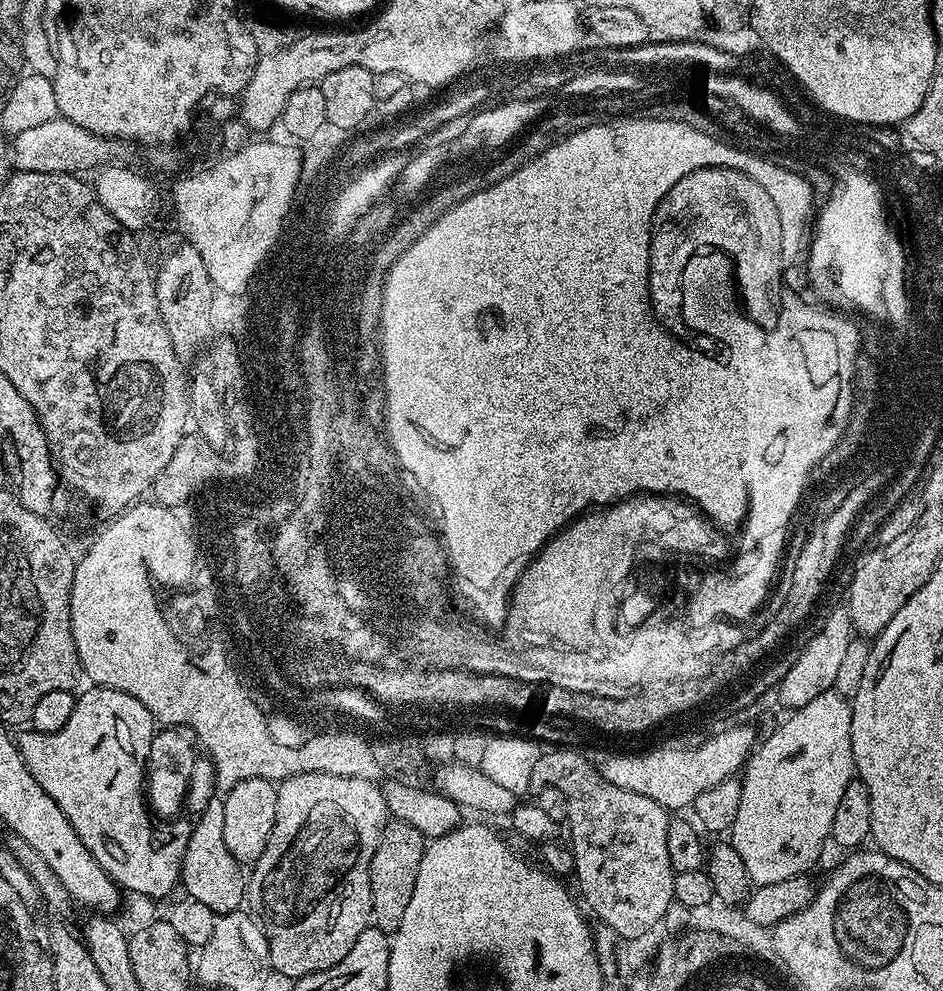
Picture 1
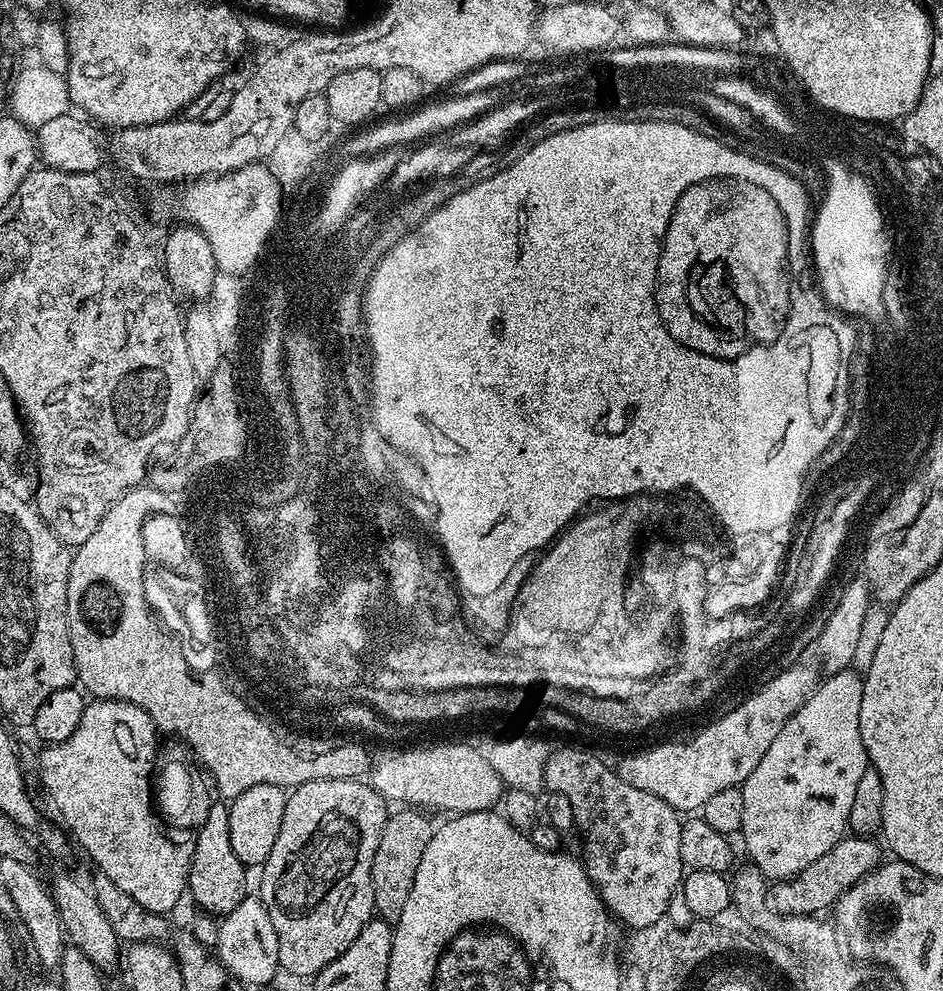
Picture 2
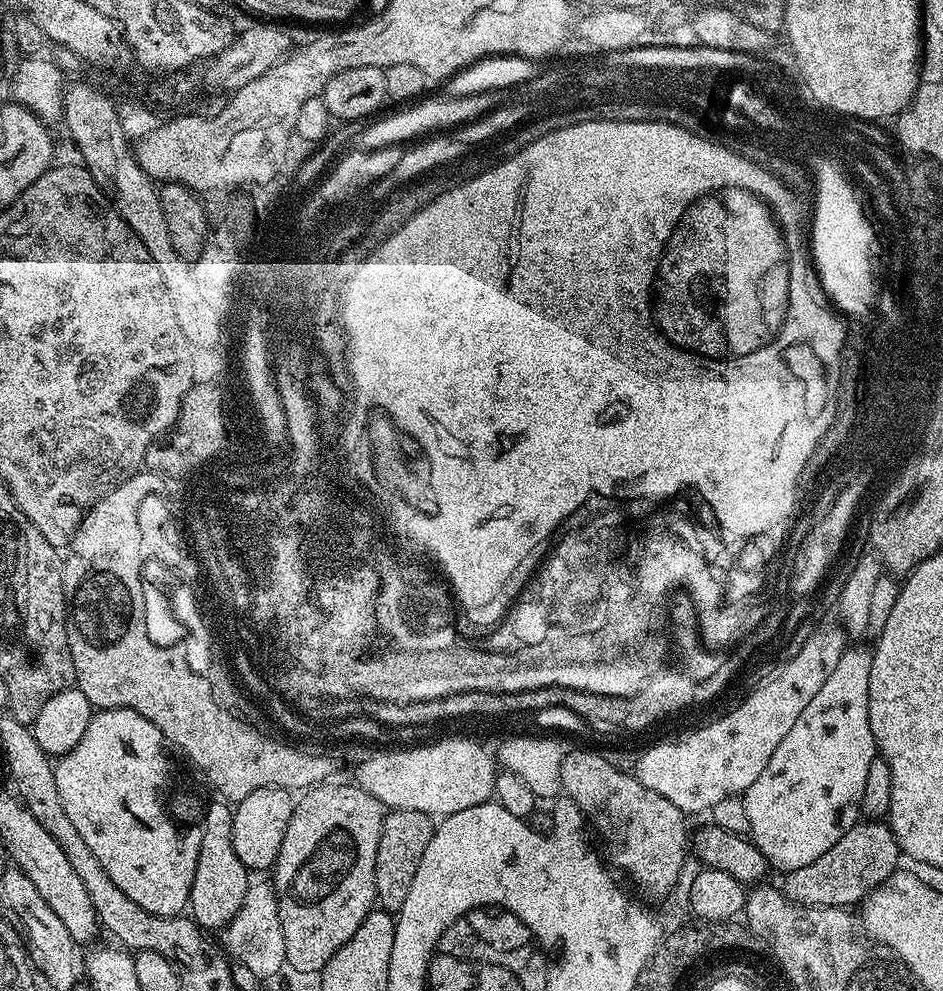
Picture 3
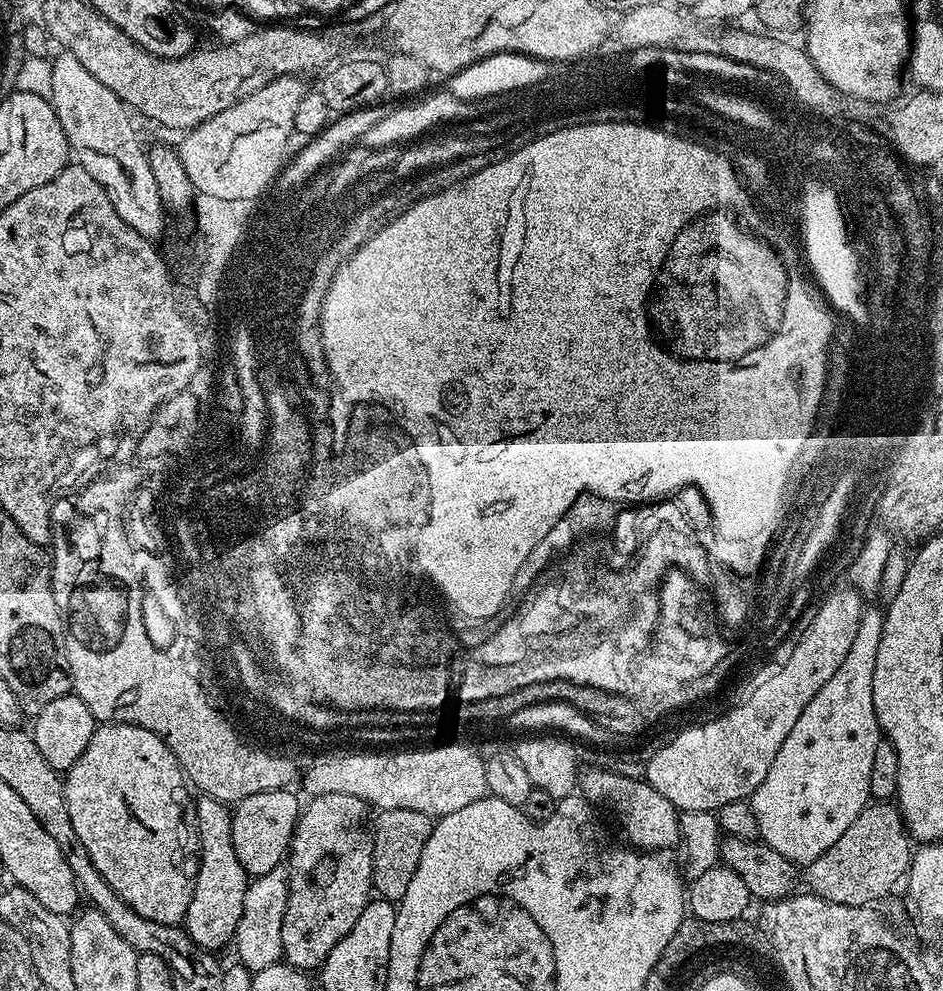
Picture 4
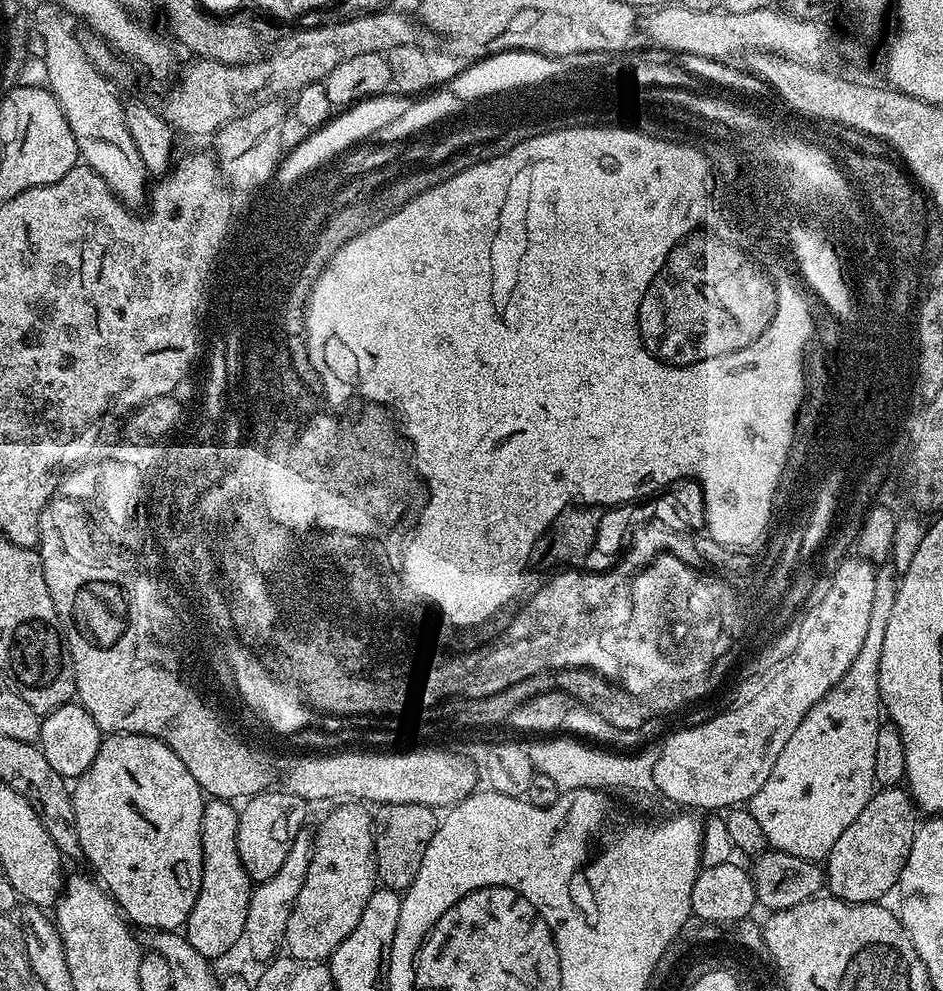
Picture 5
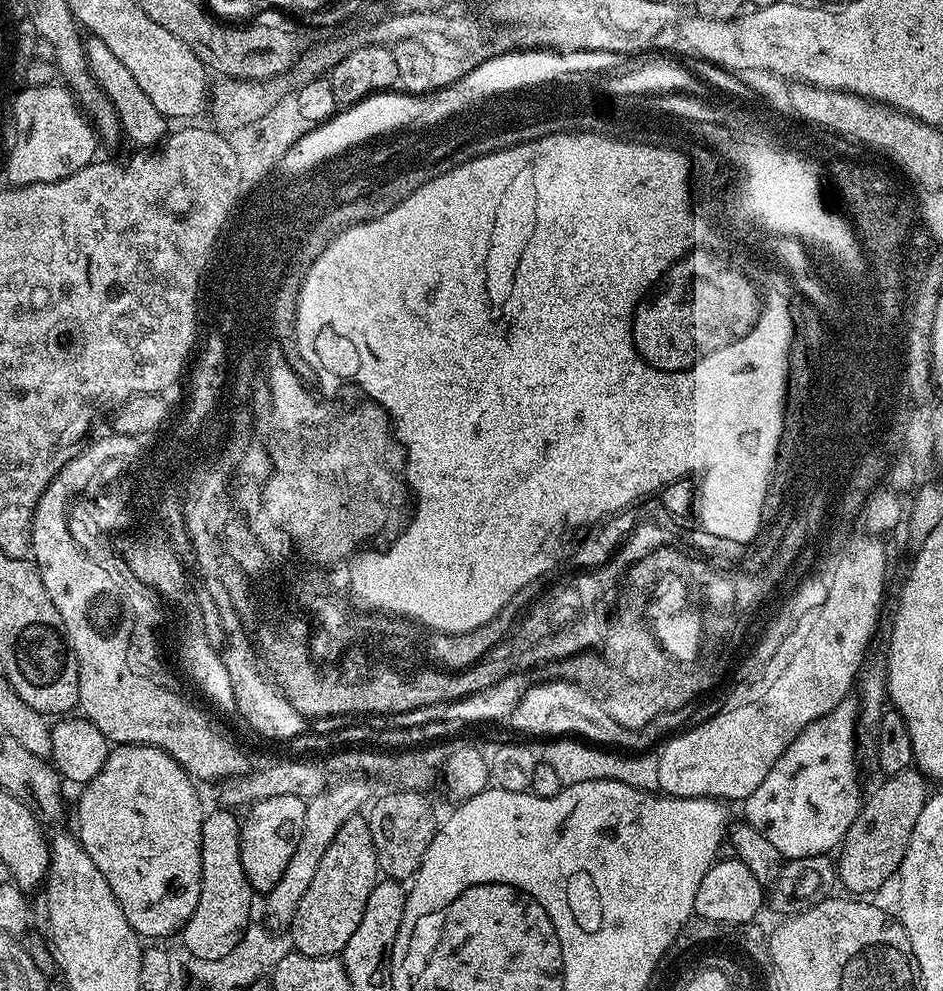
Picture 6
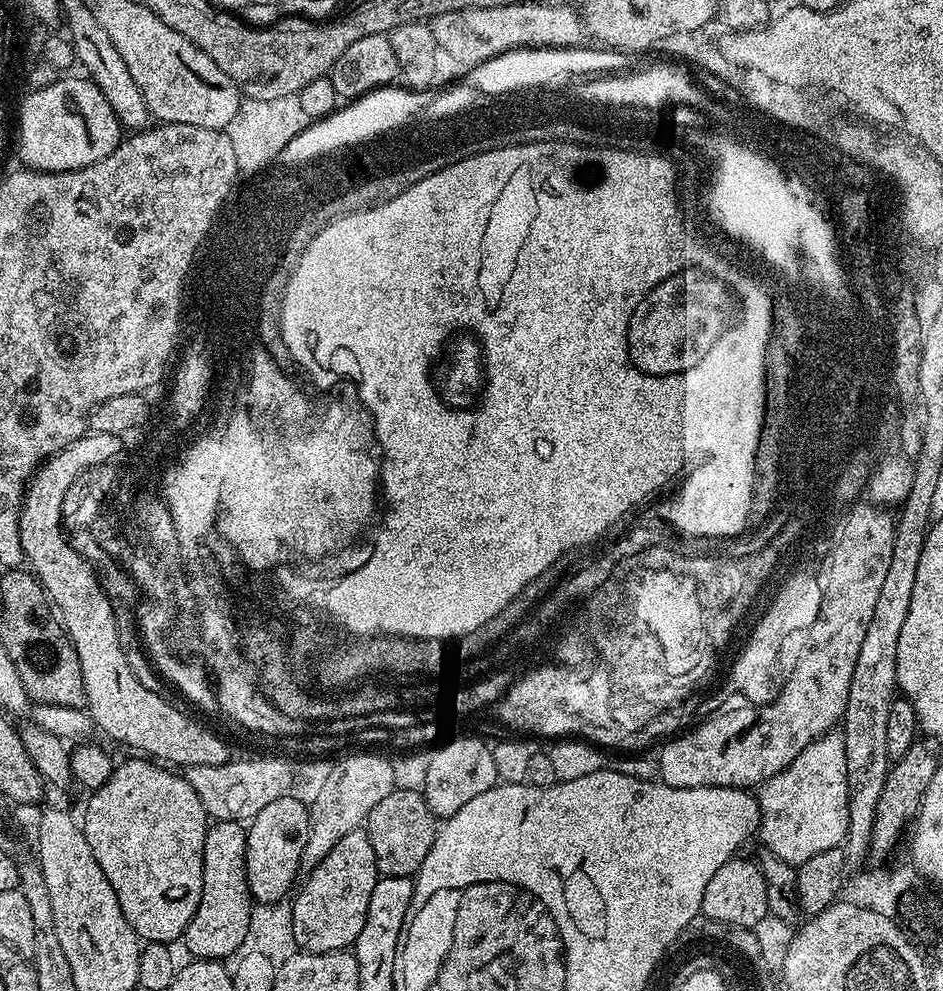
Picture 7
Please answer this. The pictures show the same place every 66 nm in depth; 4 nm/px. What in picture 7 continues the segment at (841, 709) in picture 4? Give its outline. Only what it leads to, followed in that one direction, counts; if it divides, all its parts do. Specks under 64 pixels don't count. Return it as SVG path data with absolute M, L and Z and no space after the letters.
M843 731L819 736L786 770L759 785L760 826L758 840L782 862L799 866L806 858L843 845L848 834L846 790L846 742Z

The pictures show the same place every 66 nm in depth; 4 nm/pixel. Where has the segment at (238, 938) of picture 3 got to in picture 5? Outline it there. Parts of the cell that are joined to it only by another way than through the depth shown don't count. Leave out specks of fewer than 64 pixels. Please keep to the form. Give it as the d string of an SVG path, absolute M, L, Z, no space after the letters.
M309 827L300 828L286 859L282 862L281 869L273 878L257 885L252 892L250 906L247 908L246 926L244 927L244 942L253 959L273 959L283 943L286 922L289 921L290 911L297 901L298 893L309 870L309 862L312 857L312 847L315 844L313 831Z

